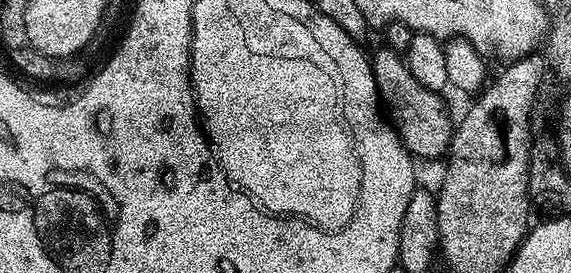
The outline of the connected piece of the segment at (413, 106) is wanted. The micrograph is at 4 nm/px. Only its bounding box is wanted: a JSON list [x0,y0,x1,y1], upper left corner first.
[370,48,454,159]

